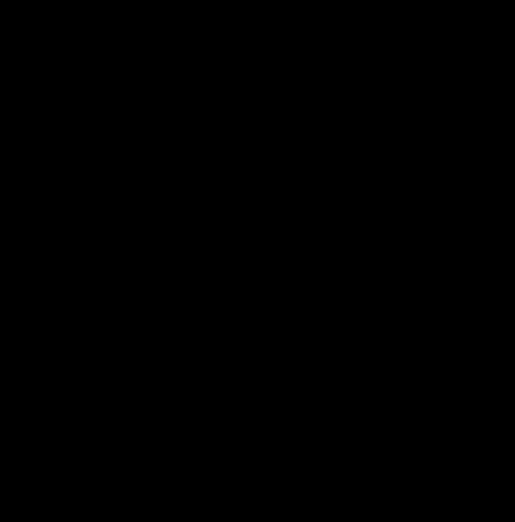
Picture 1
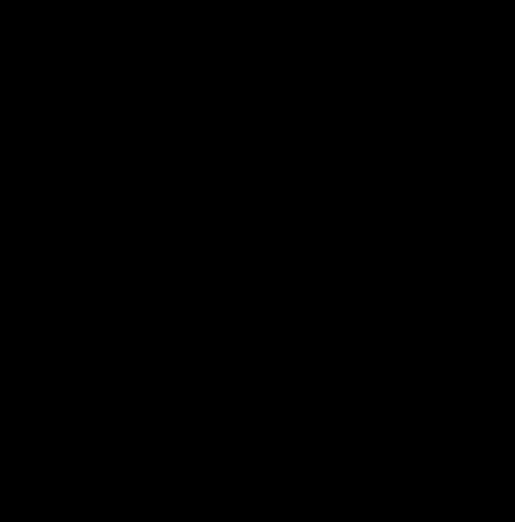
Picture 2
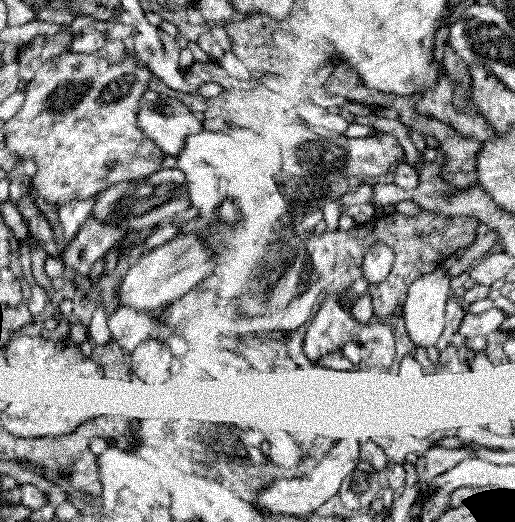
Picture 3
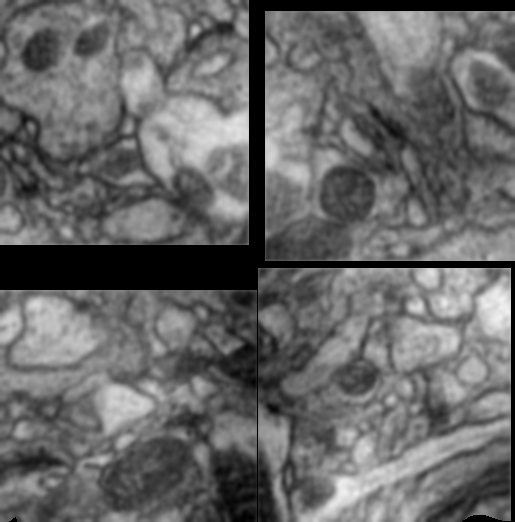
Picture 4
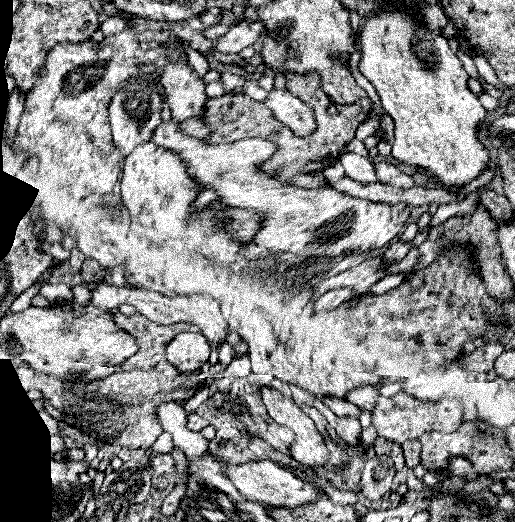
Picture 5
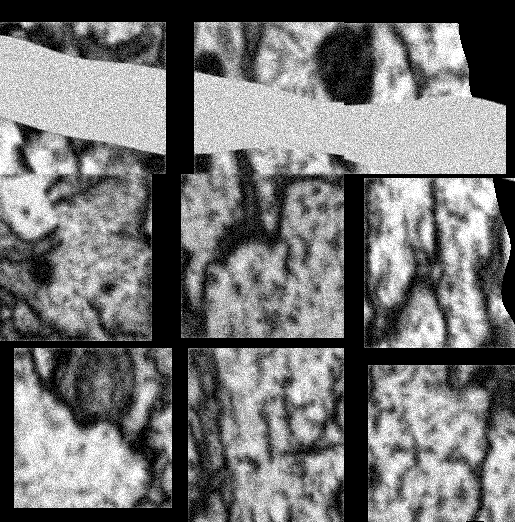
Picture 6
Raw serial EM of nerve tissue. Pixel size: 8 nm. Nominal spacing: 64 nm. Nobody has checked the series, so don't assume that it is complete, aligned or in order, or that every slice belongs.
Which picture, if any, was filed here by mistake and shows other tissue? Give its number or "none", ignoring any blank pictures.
6

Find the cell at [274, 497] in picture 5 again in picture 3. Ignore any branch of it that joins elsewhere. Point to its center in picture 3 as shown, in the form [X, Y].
[298, 498]

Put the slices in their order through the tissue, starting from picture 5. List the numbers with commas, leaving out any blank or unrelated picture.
5, 3, 4

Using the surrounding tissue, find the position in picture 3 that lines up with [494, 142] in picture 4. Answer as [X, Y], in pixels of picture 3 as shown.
[495, 96]

